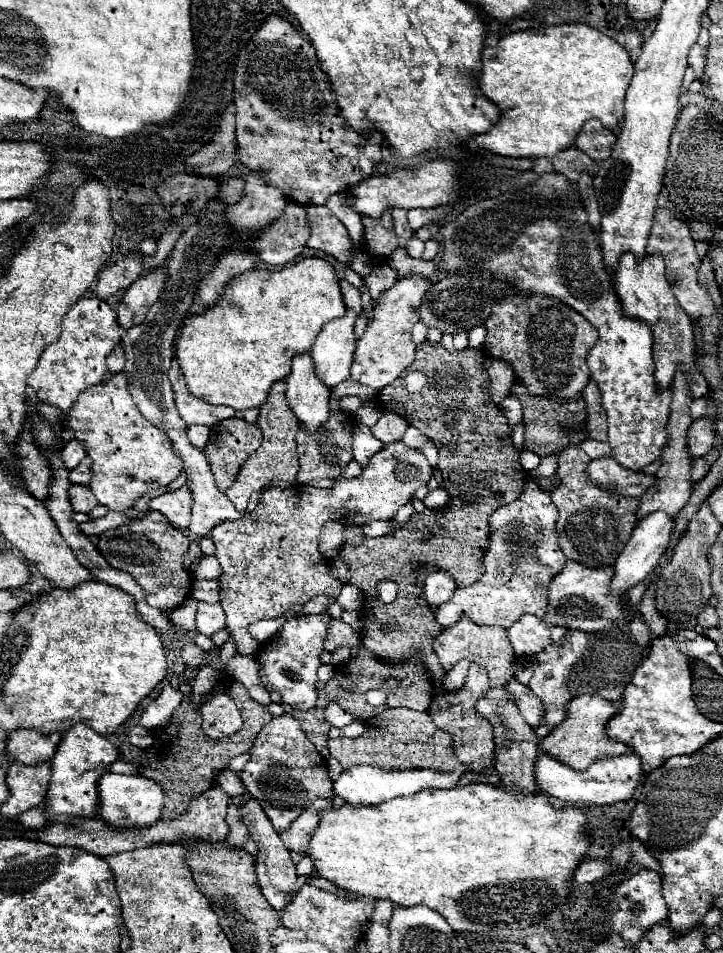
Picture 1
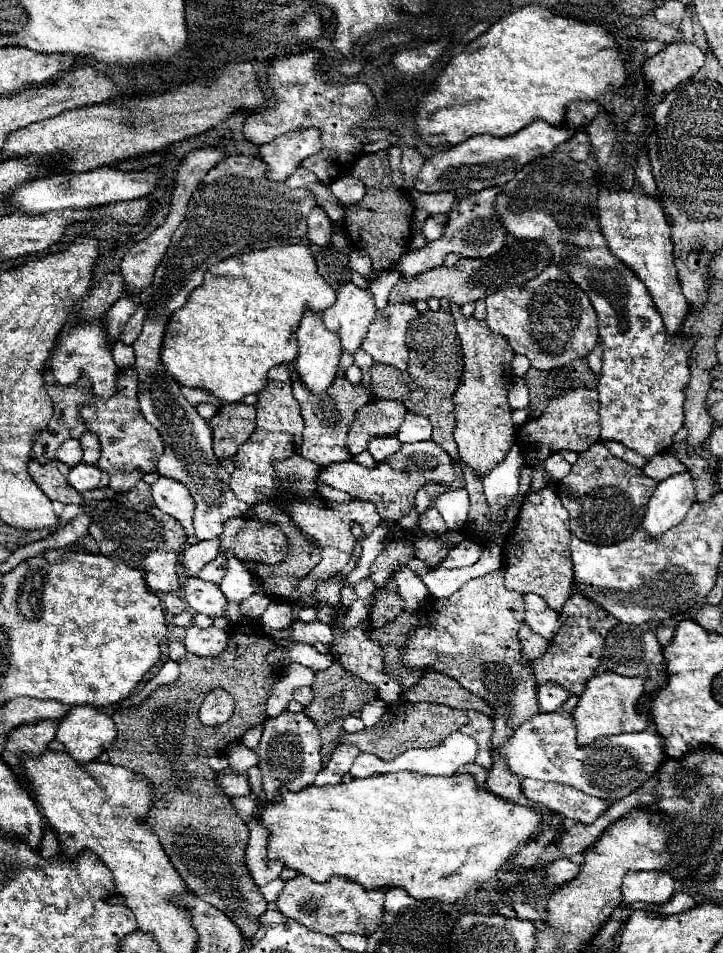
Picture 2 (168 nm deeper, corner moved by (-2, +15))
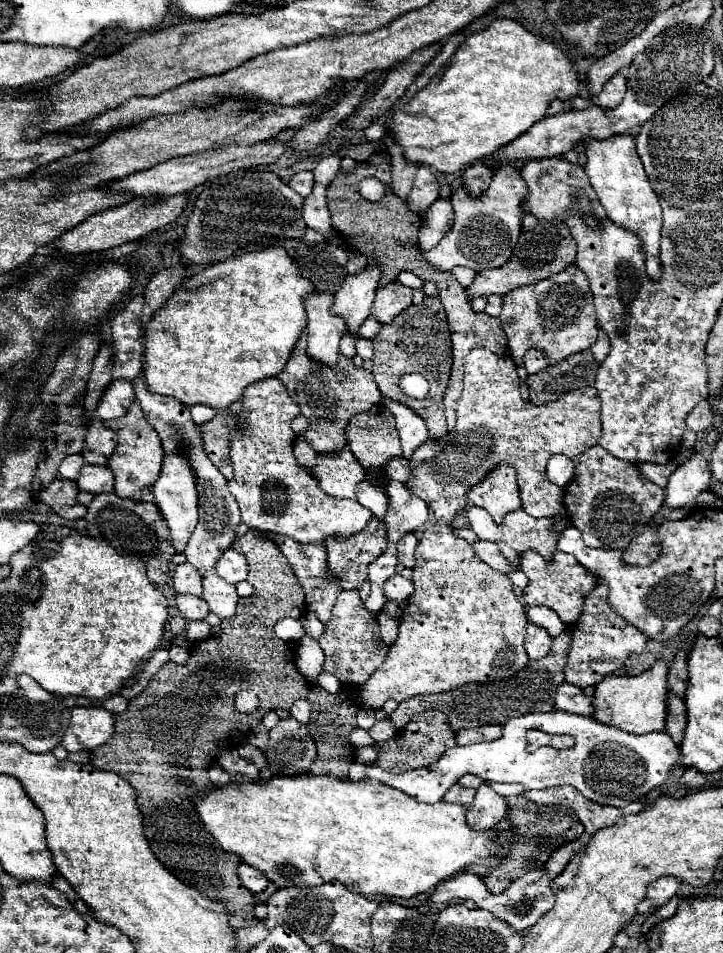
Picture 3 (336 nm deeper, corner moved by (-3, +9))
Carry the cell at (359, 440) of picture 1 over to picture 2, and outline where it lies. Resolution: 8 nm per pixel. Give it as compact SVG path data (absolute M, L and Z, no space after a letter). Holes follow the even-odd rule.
M372 436L368 444L368 452L374 456L376 462L382 462L390 458L394 452L398 452L400 444L402 442L396 436Z

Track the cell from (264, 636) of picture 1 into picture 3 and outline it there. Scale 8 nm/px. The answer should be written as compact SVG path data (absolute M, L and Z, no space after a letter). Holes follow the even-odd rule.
M265 378L247 386L241 406L239 422L229 434L235 468L229 492L235 496L241 520L249 528L285 534L297 542L323 542L327 536L351 536L369 524L369 518L373 518L371 510L355 500L325 494L319 482L311 480L309 472L295 460L293 446L297 436L291 430L291 420L299 414L299 406L277 378Z

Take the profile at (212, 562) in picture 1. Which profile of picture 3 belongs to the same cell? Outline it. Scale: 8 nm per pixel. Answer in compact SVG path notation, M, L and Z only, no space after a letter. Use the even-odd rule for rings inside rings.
M189 562L175 566L175 574L173 574L173 588L177 594L193 594L193 596L201 596L203 586L199 580L199 572L195 572L195 566L191 566Z

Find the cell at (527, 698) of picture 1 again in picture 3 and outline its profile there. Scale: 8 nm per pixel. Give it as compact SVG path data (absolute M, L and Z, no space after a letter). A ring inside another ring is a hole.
M567 682L557 688L555 708L563 710L563 712L571 712L571 714L583 714L583 716L593 714L593 710L595 710L595 706L591 704L591 698L587 698L581 688L571 686Z

